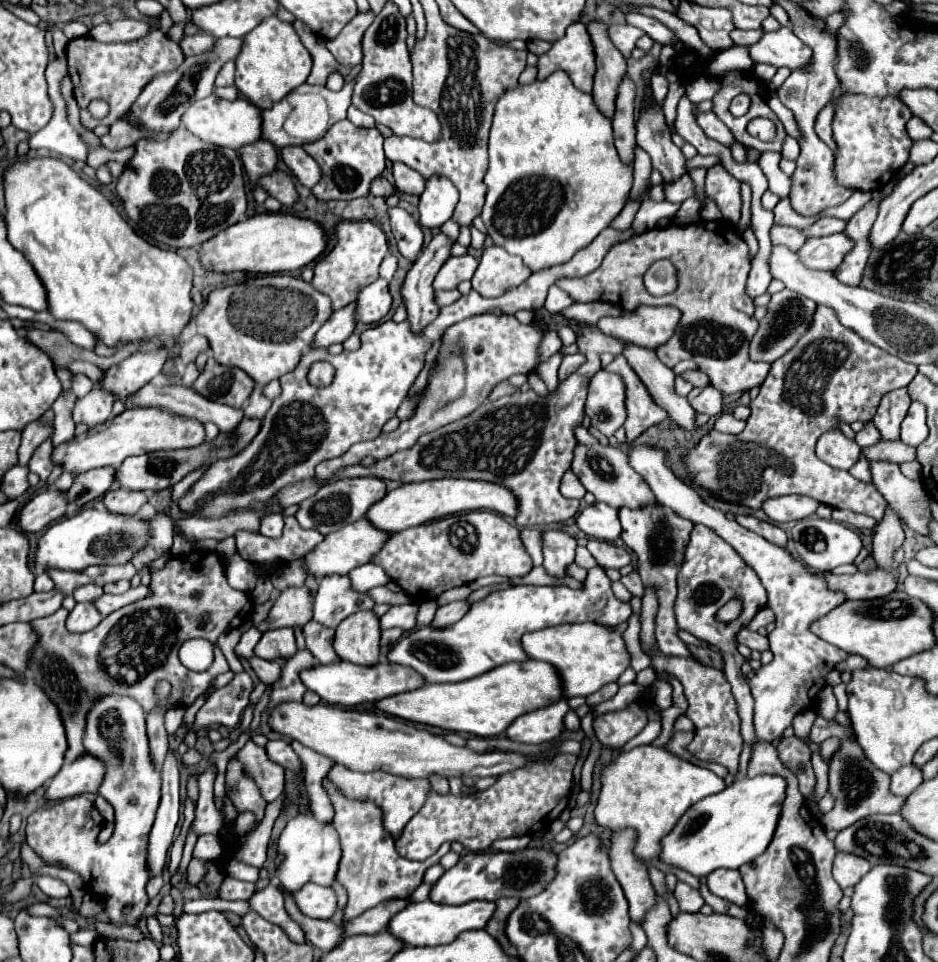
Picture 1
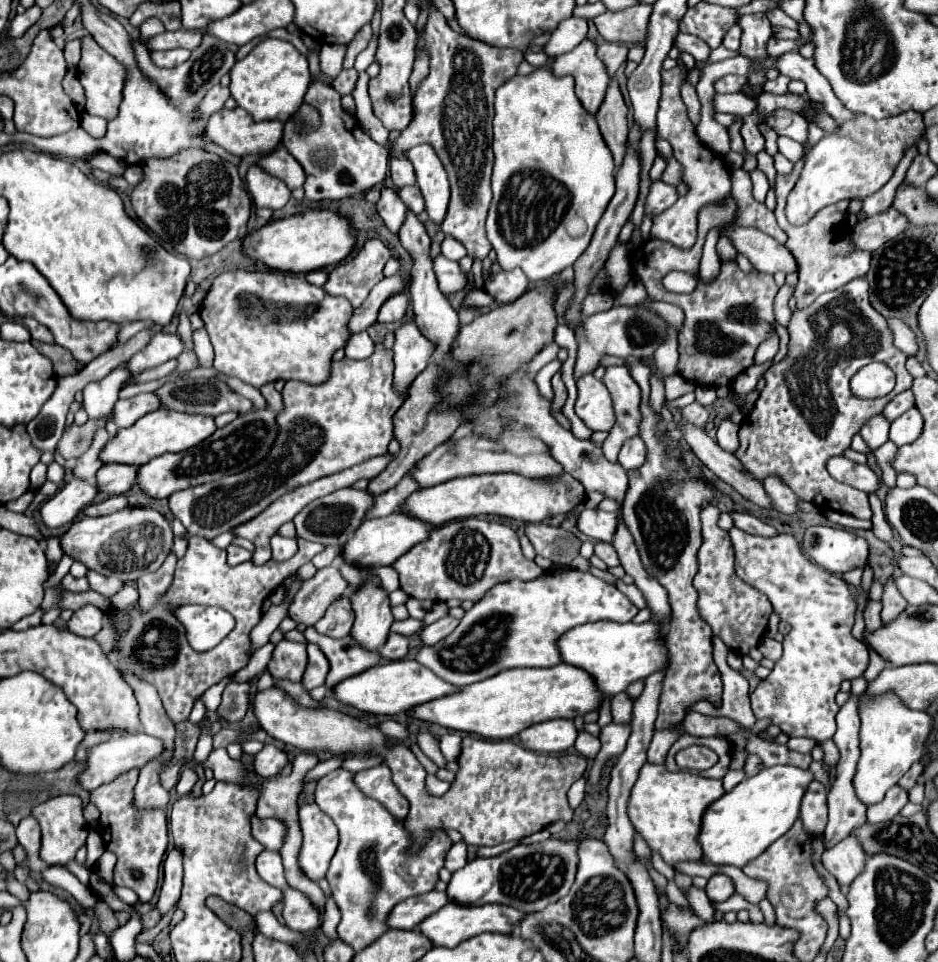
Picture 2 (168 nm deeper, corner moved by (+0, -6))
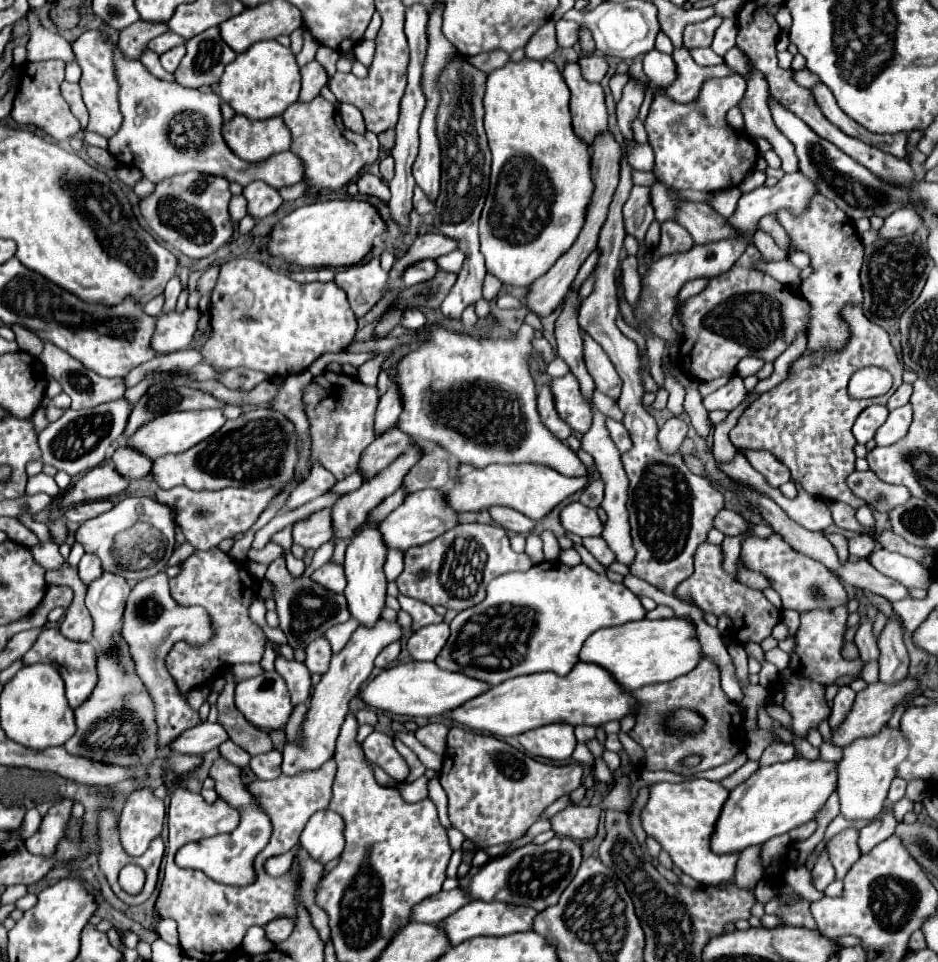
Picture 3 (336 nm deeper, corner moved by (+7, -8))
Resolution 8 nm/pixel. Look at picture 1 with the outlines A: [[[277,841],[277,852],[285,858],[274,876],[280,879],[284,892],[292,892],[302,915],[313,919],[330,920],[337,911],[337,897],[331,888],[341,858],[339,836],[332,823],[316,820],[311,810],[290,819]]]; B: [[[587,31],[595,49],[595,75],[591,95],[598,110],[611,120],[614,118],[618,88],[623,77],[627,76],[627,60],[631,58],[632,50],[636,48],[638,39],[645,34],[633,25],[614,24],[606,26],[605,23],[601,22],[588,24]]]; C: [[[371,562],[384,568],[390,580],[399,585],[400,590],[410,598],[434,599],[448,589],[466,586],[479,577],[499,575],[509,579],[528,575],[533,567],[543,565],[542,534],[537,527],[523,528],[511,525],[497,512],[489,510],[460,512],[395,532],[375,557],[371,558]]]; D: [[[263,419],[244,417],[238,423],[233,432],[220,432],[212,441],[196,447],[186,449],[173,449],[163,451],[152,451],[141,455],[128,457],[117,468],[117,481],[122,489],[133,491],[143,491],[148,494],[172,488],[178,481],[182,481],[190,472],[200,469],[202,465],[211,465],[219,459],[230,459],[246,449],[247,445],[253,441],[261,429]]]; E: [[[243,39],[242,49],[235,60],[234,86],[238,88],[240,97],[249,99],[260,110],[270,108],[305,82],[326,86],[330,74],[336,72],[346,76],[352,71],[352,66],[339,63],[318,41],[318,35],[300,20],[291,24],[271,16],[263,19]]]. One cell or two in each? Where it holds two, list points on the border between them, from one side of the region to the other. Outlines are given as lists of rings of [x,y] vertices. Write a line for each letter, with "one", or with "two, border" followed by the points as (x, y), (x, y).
A: two, border (330, 887), (310, 881), (303, 884), (293, 894)
B: two, border (607, 26), (607, 37), (627, 59)
C: two, border (520, 527), (519, 538), (534, 566)
D: one
E: two, border (293, 24), (294, 32), (312, 59), (312, 66), (306, 77), (307, 81)

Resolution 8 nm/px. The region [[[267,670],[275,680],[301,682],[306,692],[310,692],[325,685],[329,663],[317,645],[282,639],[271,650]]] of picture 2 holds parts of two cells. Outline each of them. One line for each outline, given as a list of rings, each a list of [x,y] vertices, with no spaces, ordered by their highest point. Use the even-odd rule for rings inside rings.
[[[282,639],[271,650],[271,658],[267,664],[267,670],[275,680],[286,679],[293,682],[301,682],[306,665],[307,645]]]
[[[307,643],[307,665],[301,679],[301,685],[306,692],[325,685],[328,671],[329,663],[320,648],[315,644]]]

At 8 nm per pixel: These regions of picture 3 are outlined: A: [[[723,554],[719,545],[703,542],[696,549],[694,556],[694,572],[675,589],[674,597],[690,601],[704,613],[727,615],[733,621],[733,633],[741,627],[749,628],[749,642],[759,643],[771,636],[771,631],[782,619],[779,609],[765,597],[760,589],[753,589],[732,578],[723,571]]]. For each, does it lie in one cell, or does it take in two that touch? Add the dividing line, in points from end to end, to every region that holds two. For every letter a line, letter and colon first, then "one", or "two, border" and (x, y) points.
A: one

